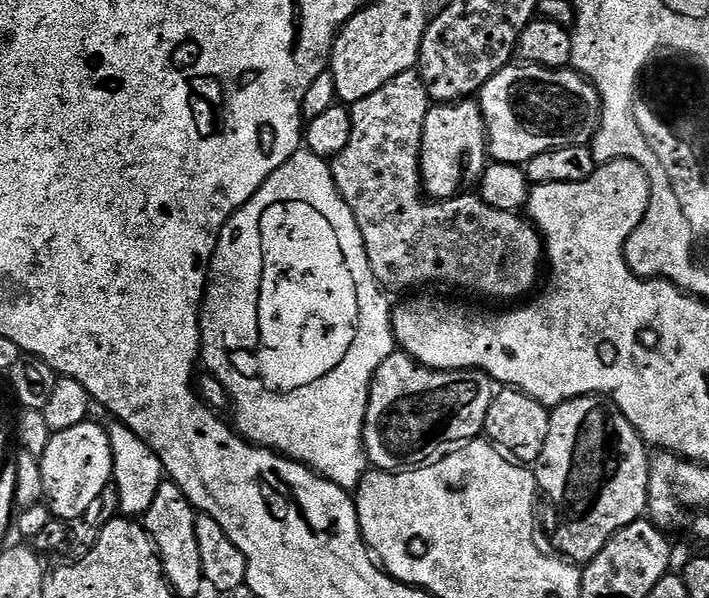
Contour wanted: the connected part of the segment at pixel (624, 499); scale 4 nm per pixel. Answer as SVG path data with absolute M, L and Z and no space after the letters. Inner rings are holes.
M597 394L595 396L579 396L573 400L568 400L564 404L559 404L557 408L550 412L550 430L546 434L546 446L542 446L542 454L534 461L534 475L536 477L536 486L541 493L544 492L552 499L554 507L560 511L560 529L556 532L556 544L559 555L567 558L571 563L577 566L583 566L591 562L595 556L610 542L614 534L618 534L626 526L630 526L635 520L641 519L648 511L648 461L650 459L649 449L646 447L646 441L640 437L629 420L624 417L622 410L611 398Z

